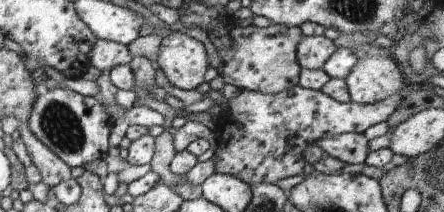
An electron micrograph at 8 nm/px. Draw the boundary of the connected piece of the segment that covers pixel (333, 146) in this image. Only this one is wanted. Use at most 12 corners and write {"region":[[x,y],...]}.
{"region":[[346,132],[318,143],[345,164],[364,164],[370,153],[364,134]]}

